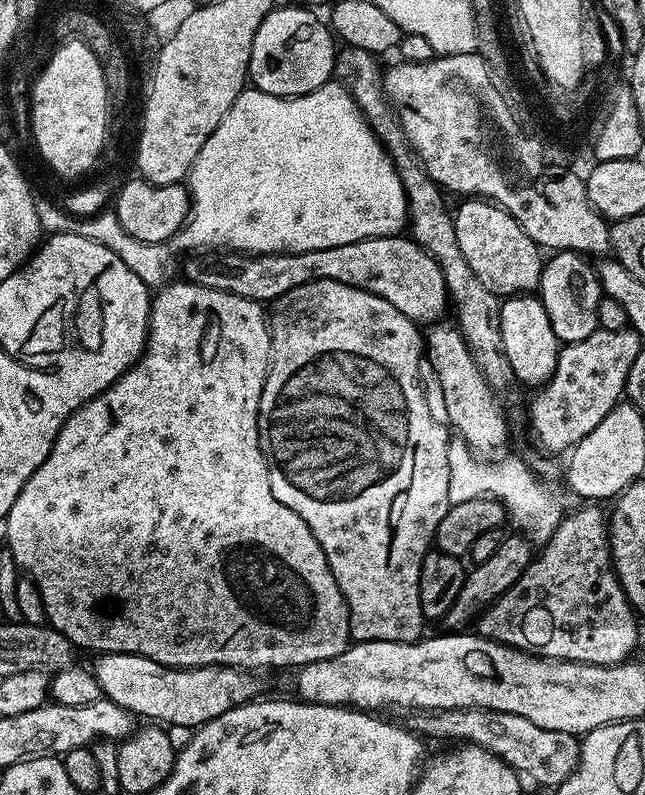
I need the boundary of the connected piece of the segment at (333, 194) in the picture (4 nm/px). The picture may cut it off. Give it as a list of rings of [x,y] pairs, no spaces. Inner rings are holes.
[[[339,82],[323,84],[316,92],[305,96],[271,96],[257,88],[245,87],[234,106],[218,122],[214,134],[206,138],[198,158],[192,163],[192,171],[186,177],[186,187],[192,198],[192,211],[187,224],[172,237],[170,244],[180,252],[196,254],[201,250],[231,250],[237,254],[263,254],[265,252],[309,252],[326,250],[330,246],[346,246],[368,238],[368,232],[376,232],[376,180],[384,180],[384,162],[389,155],[376,138],[372,127],[360,113],[347,88]]]

